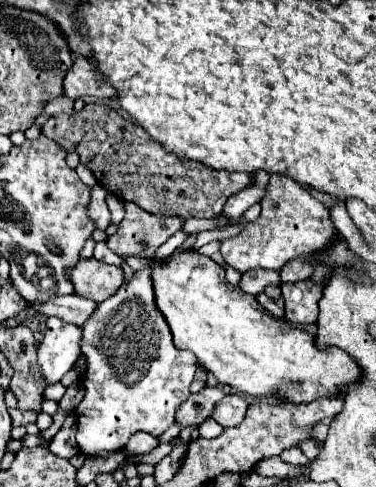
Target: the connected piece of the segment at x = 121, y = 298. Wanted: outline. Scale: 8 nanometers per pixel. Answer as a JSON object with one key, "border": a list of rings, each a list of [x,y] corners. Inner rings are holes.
{"border":[[[140,270],[132,276],[130,282],[122,284],[114,296],[98,304],[90,322],[82,326],[82,354],[86,358],[86,372],[80,378],[84,386],[84,398],[76,406],[74,414],[78,418],[76,442],[82,454],[92,456],[96,452],[108,454],[122,450],[130,436],[144,430],[148,434],[160,436],[174,422],[174,412],[190,396],[190,382],[198,368],[194,368],[194,354],[182,352],[174,346],[170,328],[162,318],[162,312],[156,310],[152,274],[150,270]]]}

